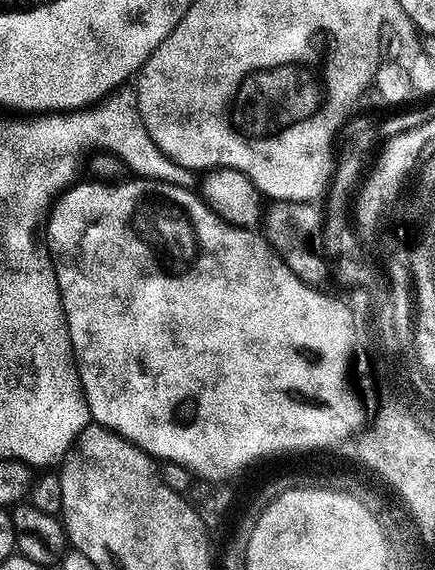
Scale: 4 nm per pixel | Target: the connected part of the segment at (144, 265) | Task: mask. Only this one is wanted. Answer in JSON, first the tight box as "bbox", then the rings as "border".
{"bbox":[42,180,360,482],"border":[[[77,180],[53,201],[42,233],[48,236],[46,253],[52,259],[62,299],[76,374],[80,376],[88,416],[95,424],[125,437],[153,459],[178,463],[200,479],[214,477],[225,482],[232,479],[232,469],[240,461],[248,461],[256,453],[292,449],[292,445],[328,445],[328,441],[336,441],[336,437],[344,437],[360,425],[360,405],[352,401],[352,393],[344,385],[344,361],[348,361],[351,351],[348,338],[353,336],[353,316],[339,296],[331,297],[323,293],[323,288],[298,279],[259,232],[222,219],[199,192],[165,181],[87,180]]]}

